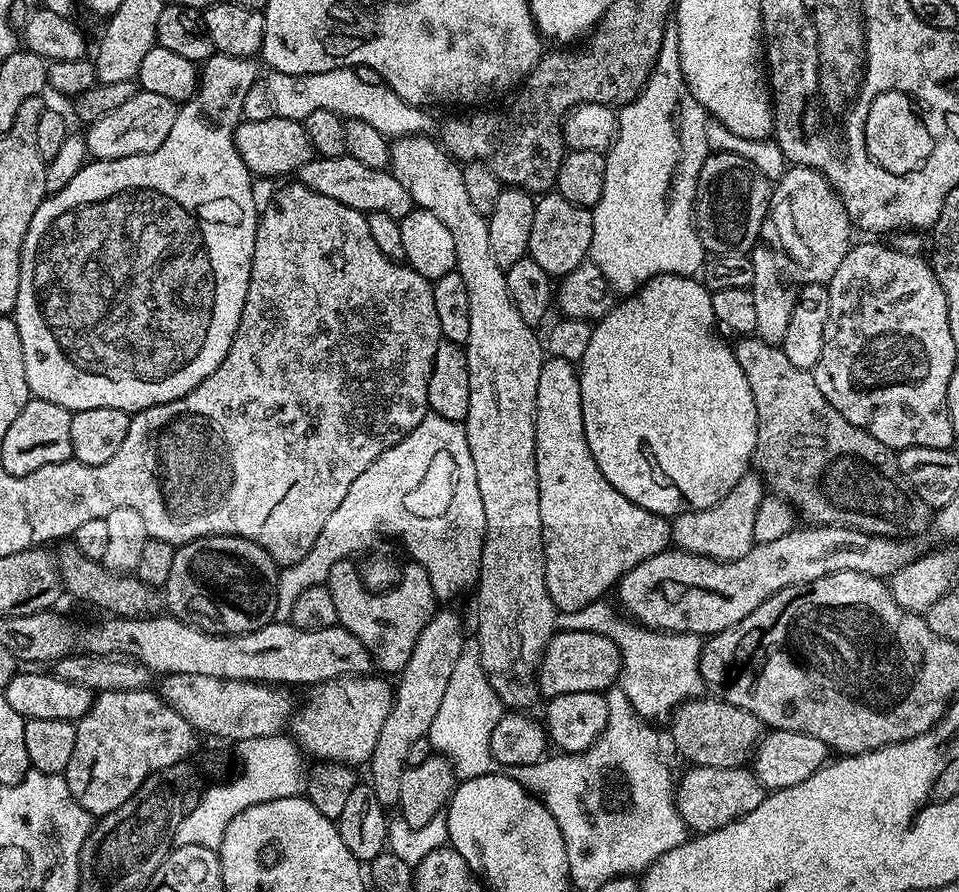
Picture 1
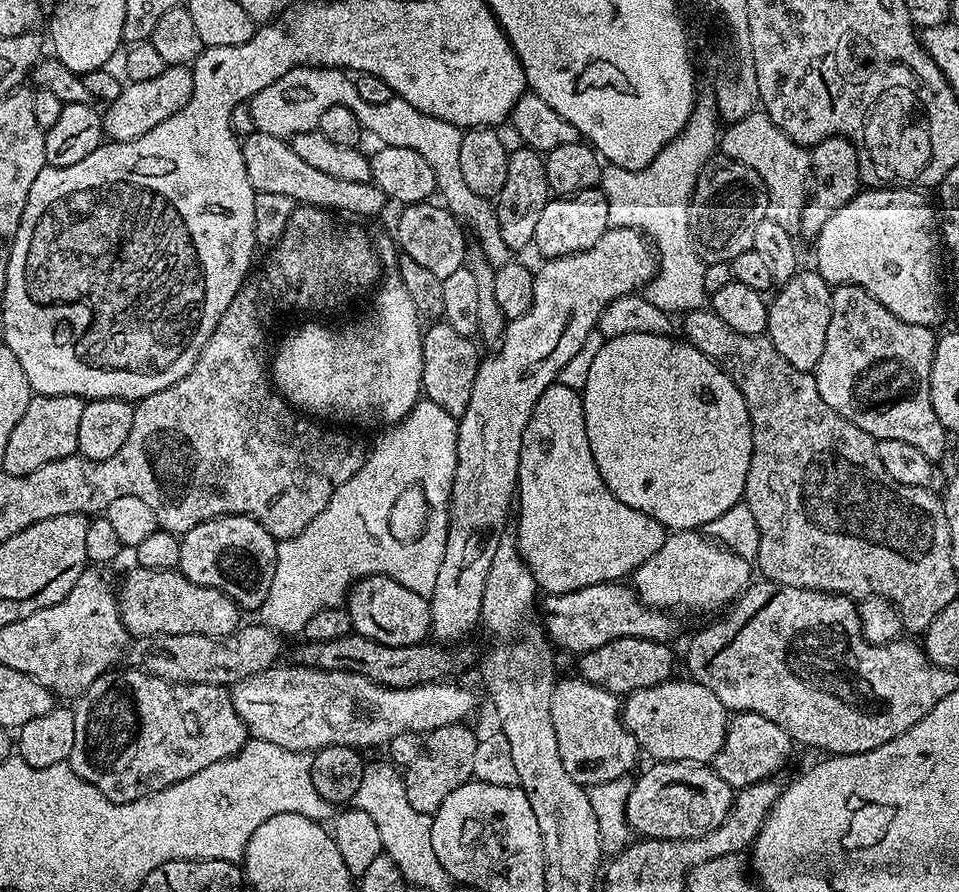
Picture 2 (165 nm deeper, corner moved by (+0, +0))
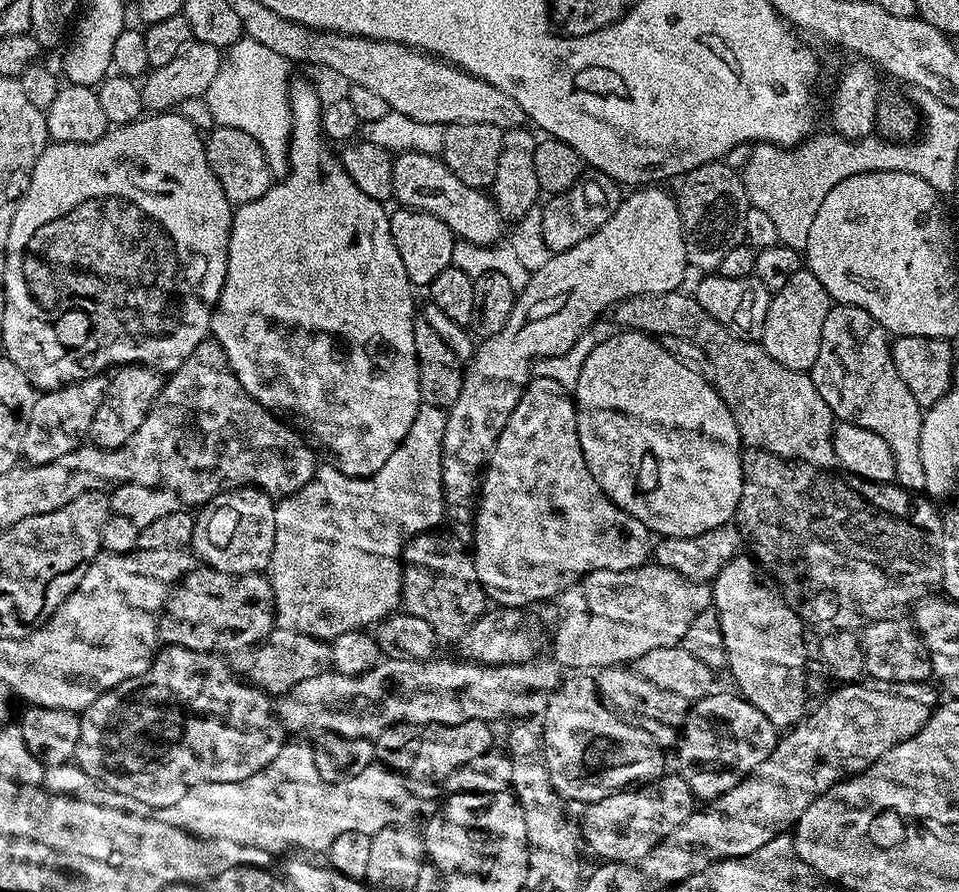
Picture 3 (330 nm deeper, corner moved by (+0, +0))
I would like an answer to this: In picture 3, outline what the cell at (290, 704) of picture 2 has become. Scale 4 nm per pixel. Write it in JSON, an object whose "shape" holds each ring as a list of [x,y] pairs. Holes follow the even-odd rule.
{"shape":[[[537,658],[525,664],[475,664],[473,660],[390,660],[381,659],[374,670],[366,670],[366,674],[351,676],[338,674],[331,670],[317,674],[314,678],[306,678],[306,682],[298,682],[289,692],[275,701],[276,717],[289,733],[292,732],[333,732],[346,738],[366,738],[372,740],[386,726],[394,726],[398,722],[410,722],[427,726],[429,724],[457,724],[471,720],[523,721],[525,718],[539,717],[546,710],[550,698],[560,685],[562,672],[551,659]]]}

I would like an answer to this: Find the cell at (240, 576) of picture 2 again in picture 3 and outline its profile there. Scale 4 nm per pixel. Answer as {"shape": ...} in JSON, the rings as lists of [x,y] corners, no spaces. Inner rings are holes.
{"shape":[[[245,486],[232,488],[208,501],[195,513],[196,525],[190,551],[197,561],[205,568],[222,570],[222,574],[245,576],[246,574],[267,573],[272,563],[274,542],[276,541],[276,506],[277,501],[260,488]]]}

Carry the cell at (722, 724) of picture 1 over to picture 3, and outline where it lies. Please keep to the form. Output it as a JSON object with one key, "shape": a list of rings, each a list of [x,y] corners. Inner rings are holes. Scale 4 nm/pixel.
{"shape":[[[615,664],[612,668],[602,668],[595,673],[596,693],[600,695],[600,700],[607,708],[611,710],[619,720],[625,720],[627,724],[633,724],[636,728],[646,730],[646,734],[650,734],[650,738],[654,738],[654,742],[658,742],[658,746],[662,749],[671,749],[672,744],[675,745],[682,735],[682,729],[685,727],[688,719],[688,710],[690,702],[686,698],[681,698],[679,694],[674,694],[670,690],[662,690],[659,686],[654,686],[654,682],[650,682],[646,678],[642,678],[642,674],[638,674],[635,667]]]}

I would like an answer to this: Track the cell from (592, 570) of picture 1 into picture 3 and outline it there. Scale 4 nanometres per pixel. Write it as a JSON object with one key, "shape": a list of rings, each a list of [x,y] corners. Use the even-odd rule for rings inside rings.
{"shape":[[[532,376],[524,387],[510,422],[502,430],[482,473],[478,507],[474,512],[474,559],[478,578],[491,593],[493,605],[527,609],[535,600],[548,600],[565,592],[586,572],[634,570],[649,563],[654,536],[638,518],[629,516],[594,482],[578,442],[576,401],[569,389],[551,378]]]}

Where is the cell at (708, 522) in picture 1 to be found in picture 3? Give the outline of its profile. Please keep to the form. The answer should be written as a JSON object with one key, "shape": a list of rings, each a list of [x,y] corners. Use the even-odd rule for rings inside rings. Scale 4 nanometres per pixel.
{"shape":[[[649,562],[634,570],[586,572],[578,582],[555,597],[555,604],[556,625],[552,628],[551,659],[564,670],[599,670],[612,668],[615,664],[628,666],[650,650],[680,644],[686,630],[690,630],[690,622],[694,622],[694,618],[712,604],[712,589],[707,583],[687,580],[674,570]]]}

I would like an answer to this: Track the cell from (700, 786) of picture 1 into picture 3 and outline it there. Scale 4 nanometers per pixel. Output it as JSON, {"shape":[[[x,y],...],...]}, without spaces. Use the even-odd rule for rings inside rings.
{"shape":[[[665,774],[601,800],[593,800],[583,809],[584,821],[581,822],[579,831],[583,843],[585,840],[589,850],[600,856],[596,858],[614,864],[635,865],[646,858],[646,854],[650,854],[650,850],[654,850],[654,846],[658,846],[658,842],[662,842],[670,830],[686,822],[697,804],[690,786],[679,774]]]}

